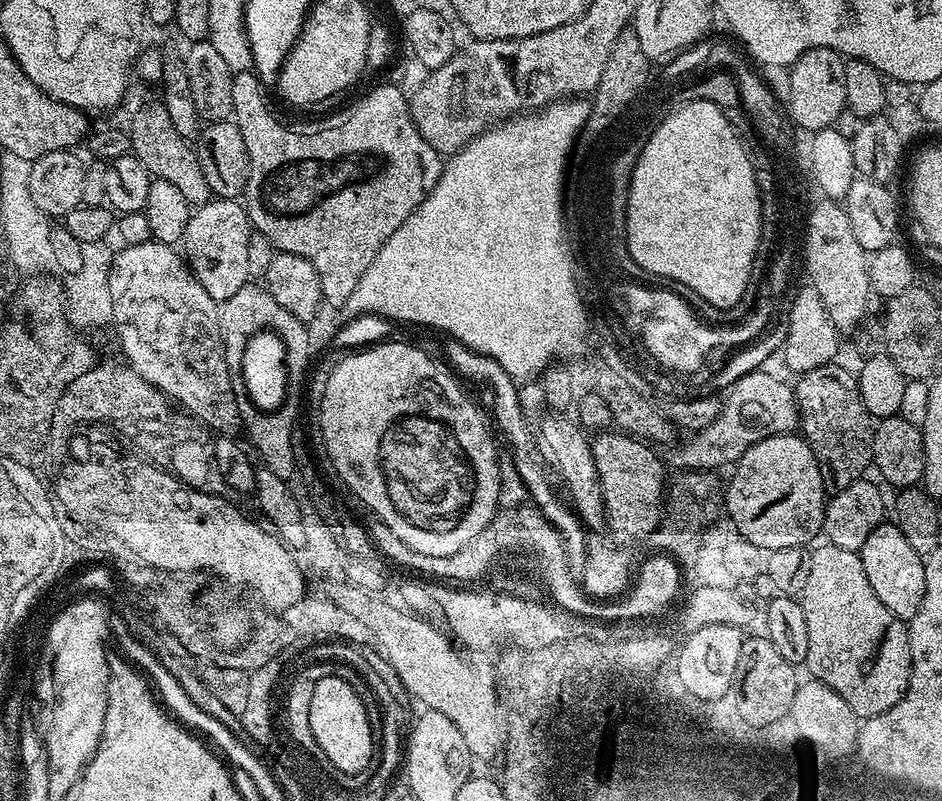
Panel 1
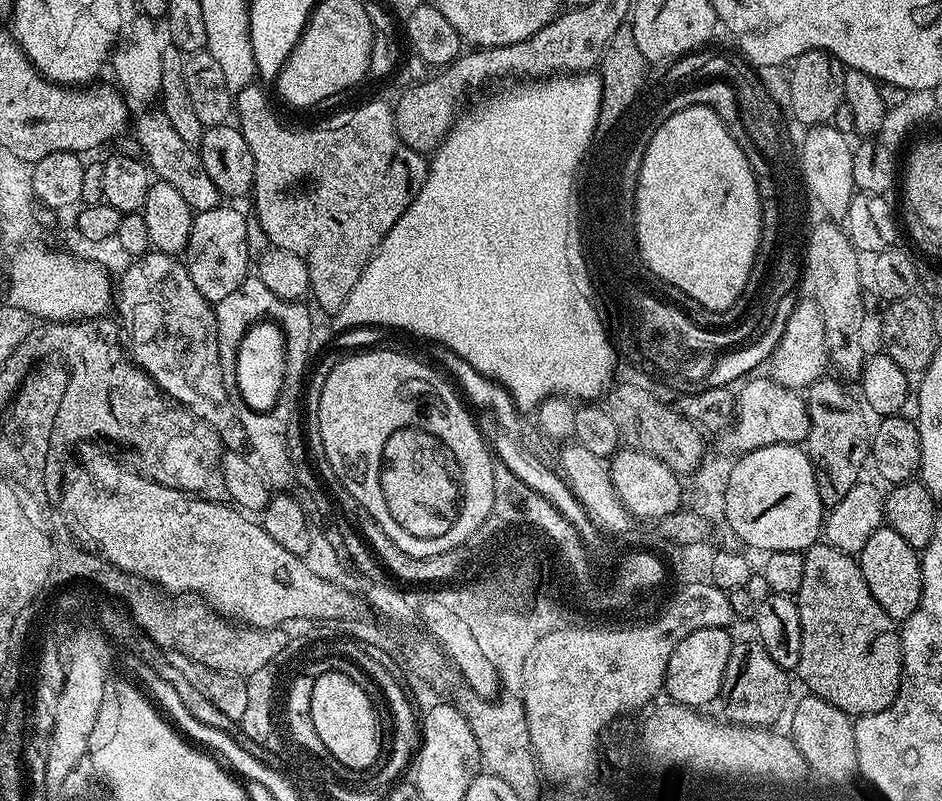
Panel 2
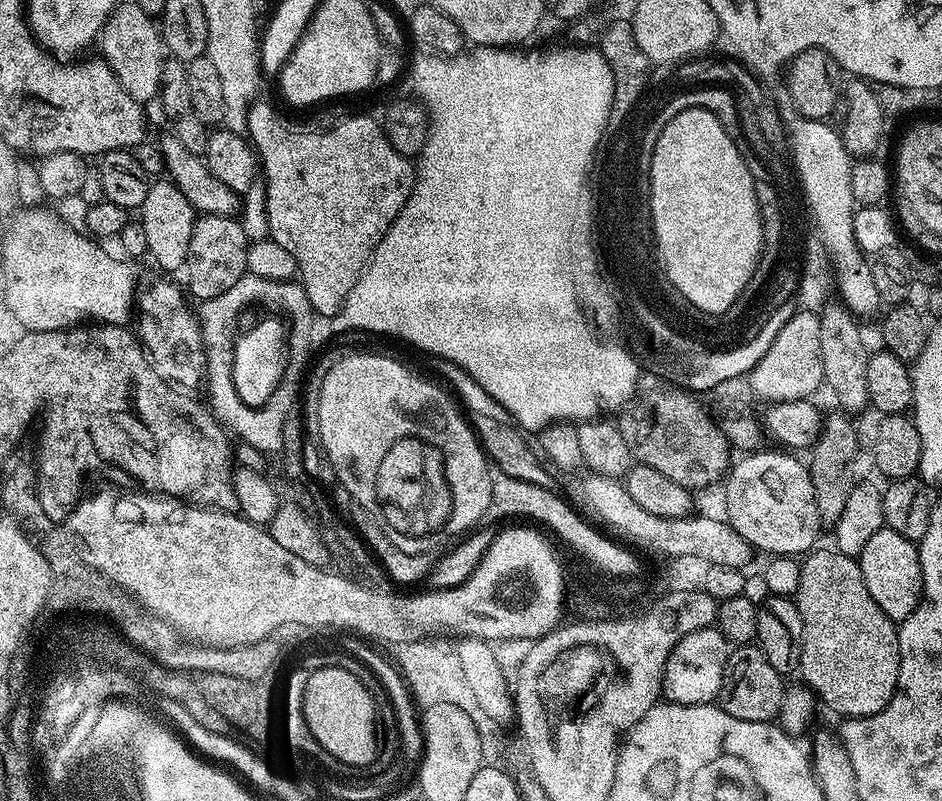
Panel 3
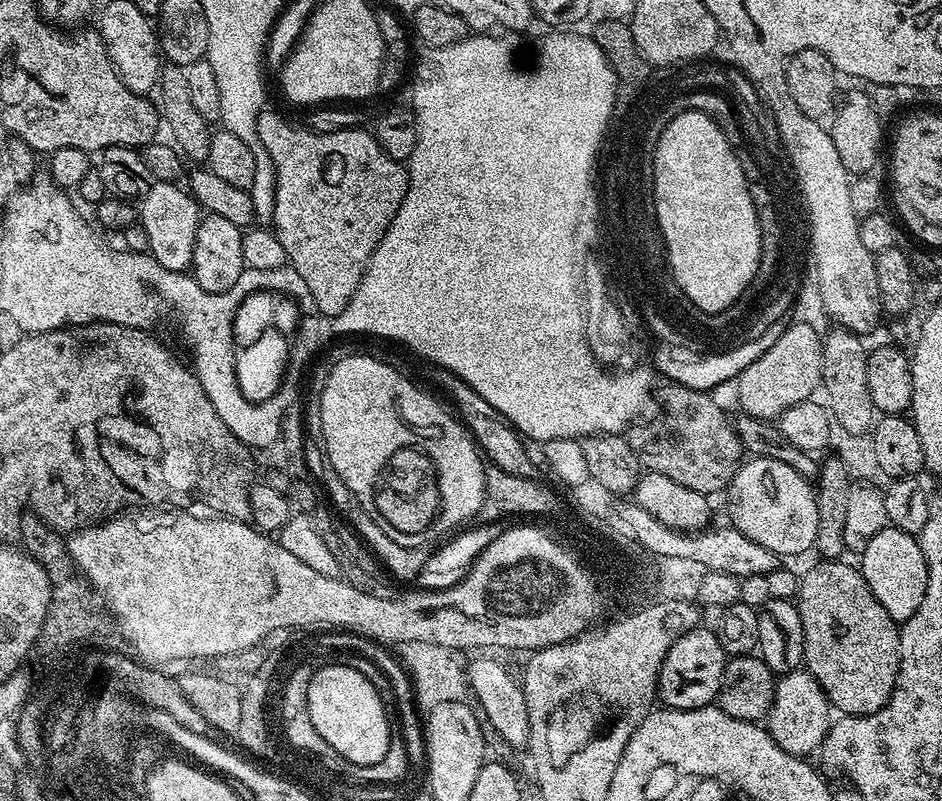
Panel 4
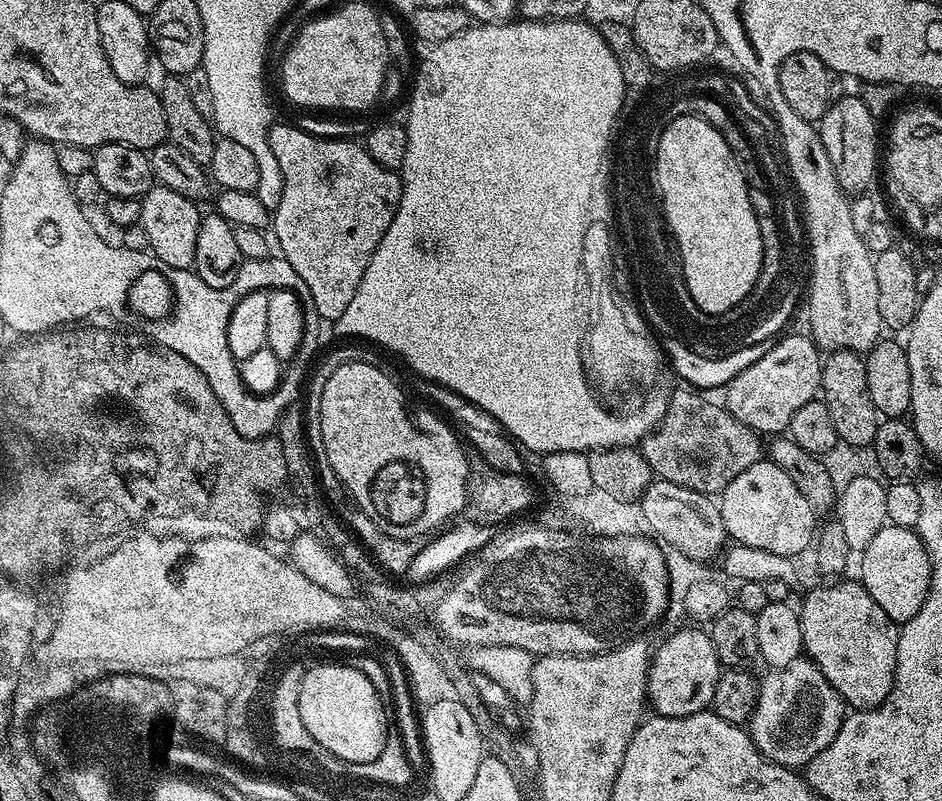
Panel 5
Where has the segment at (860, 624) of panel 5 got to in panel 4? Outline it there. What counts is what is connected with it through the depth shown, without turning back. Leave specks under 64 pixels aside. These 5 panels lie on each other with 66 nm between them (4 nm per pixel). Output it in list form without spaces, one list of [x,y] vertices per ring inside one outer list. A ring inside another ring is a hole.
[[[821,559],[800,580],[800,597],[794,603],[802,618],[804,635],[804,663],[806,671],[817,680],[829,704],[837,713],[845,716],[869,716],[890,698],[900,669],[900,629],[897,621],[882,610],[882,602],[874,598],[870,586],[866,586],[859,567],[844,564],[843,559]]]

